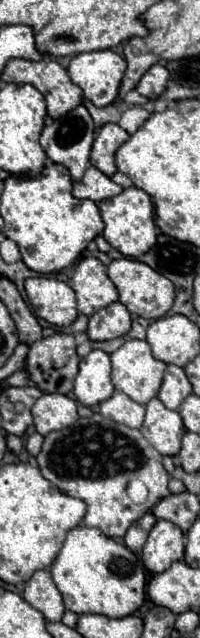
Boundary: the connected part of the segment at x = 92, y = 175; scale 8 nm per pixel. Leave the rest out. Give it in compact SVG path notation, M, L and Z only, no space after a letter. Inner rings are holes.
M88 166L84 178L74 184L74 198L88 198L92 202L114 198L120 192L122 192L122 186L114 184L108 176L104 176L94 166Z

